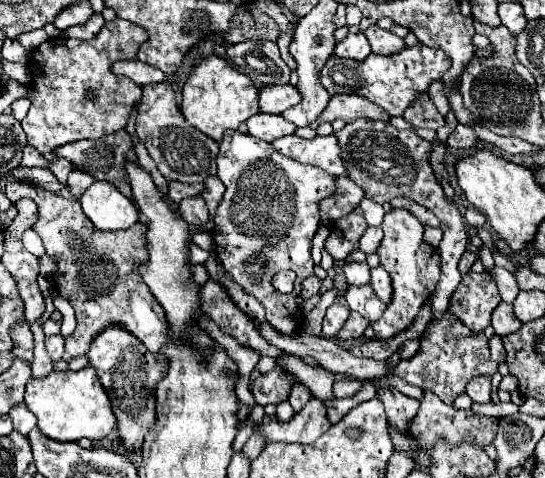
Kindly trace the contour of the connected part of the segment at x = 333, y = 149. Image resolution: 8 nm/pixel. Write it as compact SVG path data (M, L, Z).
M288 135L272 141L272 145L276 151L280 151L290 159L296 159L300 163L310 163L314 167L322 167L330 175L346 177L346 169L340 159L338 139L334 135L328 137L316 135L314 139L300 139L296 135Z

